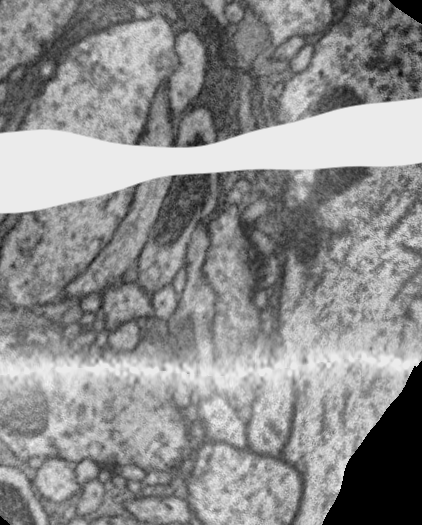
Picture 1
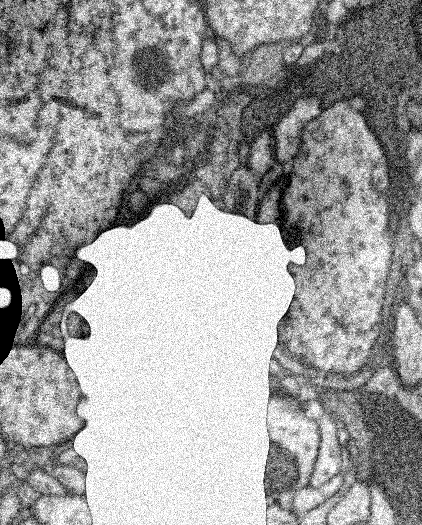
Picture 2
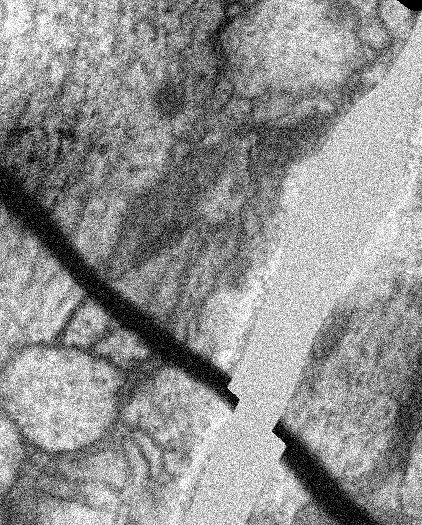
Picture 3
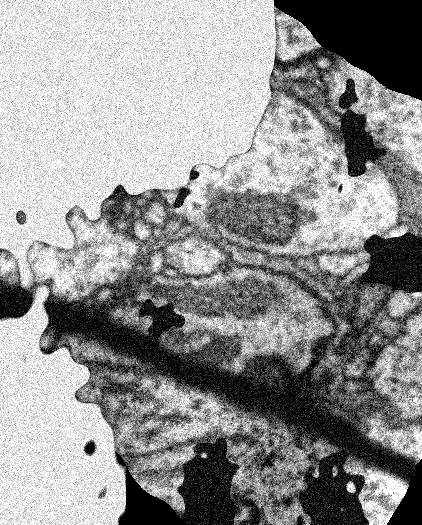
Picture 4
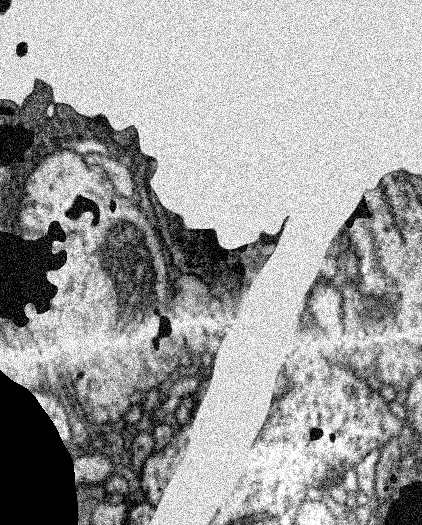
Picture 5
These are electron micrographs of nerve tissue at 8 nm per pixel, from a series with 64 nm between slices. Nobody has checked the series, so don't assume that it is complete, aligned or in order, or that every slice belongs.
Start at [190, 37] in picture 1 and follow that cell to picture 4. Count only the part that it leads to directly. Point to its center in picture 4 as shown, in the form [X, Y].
[340, 263]

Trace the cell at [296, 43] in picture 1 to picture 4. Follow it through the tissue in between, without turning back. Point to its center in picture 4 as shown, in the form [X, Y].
[356, 365]

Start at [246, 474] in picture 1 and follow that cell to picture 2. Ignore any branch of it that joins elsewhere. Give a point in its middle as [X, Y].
[40, 398]

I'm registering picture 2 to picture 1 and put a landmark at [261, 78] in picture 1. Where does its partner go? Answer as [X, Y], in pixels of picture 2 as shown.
[231, 84]

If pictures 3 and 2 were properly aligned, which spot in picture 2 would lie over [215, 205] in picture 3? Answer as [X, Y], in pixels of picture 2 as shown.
[211, 167]

